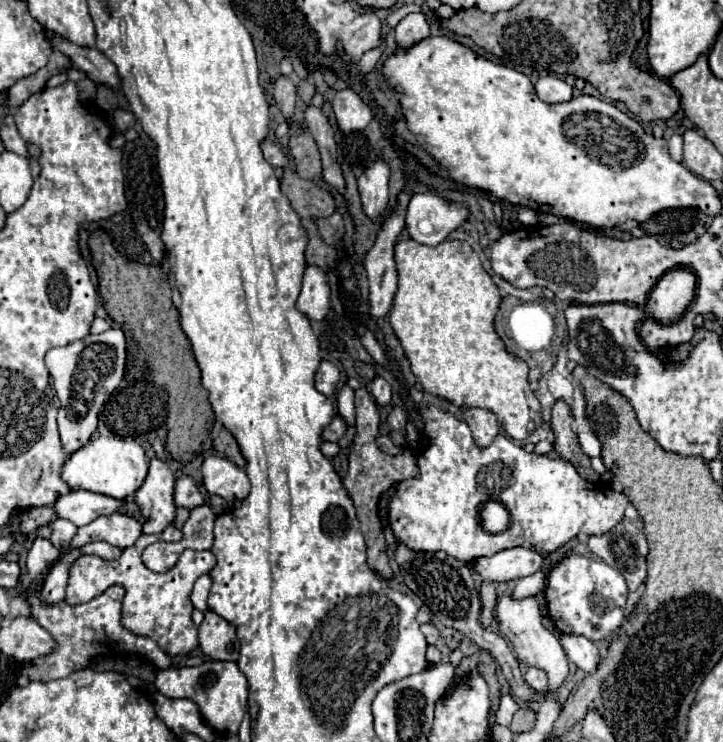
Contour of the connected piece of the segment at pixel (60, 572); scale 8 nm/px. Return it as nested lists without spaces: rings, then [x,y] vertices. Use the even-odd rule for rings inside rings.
[[[69,548],[59,558],[59,562],[51,568],[51,572],[49,572],[47,580],[45,580],[45,586],[41,590],[41,598],[47,604],[55,604],[55,602],[65,600],[65,588],[67,588],[67,580],[69,580],[69,570],[71,570],[71,564],[79,556],[81,556],[81,550],[79,548]]]

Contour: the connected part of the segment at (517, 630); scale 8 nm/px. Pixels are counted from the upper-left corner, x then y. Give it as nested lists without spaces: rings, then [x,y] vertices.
[[[533,596],[531,598],[525,598],[525,600],[501,598],[499,604],[497,604],[497,620],[499,620],[501,634],[509,636],[517,658],[523,664],[527,664],[527,666],[533,666],[533,668],[543,670],[547,674],[547,680],[549,680],[549,694],[555,694],[557,696],[561,684],[569,676],[569,660],[567,660],[567,656],[565,656],[565,652],[561,648],[559,638],[553,632],[549,632],[547,628],[543,628],[537,600]]]

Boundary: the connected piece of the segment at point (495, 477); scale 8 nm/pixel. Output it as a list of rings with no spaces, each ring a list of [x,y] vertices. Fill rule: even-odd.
[[[427,406],[419,408],[423,426],[425,426],[425,438],[427,448],[419,456],[419,476],[399,482],[395,496],[389,500],[389,524],[395,532],[395,538],[407,544],[413,550],[421,552],[437,552],[443,550],[449,556],[471,564],[473,560],[479,560],[483,556],[493,556],[499,550],[507,548],[531,548],[539,554],[547,556],[549,552],[555,552],[569,540],[573,540],[577,534],[587,536],[603,536],[619,520],[623,520],[623,512],[629,504],[627,496],[621,492],[615,492],[607,484],[607,494],[601,484],[589,484],[583,480],[575,466],[563,458],[553,460],[549,456],[541,454],[527,454],[521,446],[513,444],[507,436],[497,434],[497,438],[483,450],[479,450],[473,444],[471,430],[467,422],[457,420],[451,412],[439,408],[439,406]],[[485,500],[499,500],[507,512],[509,512],[509,528],[491,534],[485,532],[481,526],[481,508]]]

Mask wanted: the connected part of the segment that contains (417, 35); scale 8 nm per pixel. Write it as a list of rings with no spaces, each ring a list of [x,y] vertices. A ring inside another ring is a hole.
[[[409,14],[395,28],[395,44],[401,50],[413,48],[415,44],[419,44],[419,40],[425,40],[427,36],[429,36],[429,22],[423,14]]]

